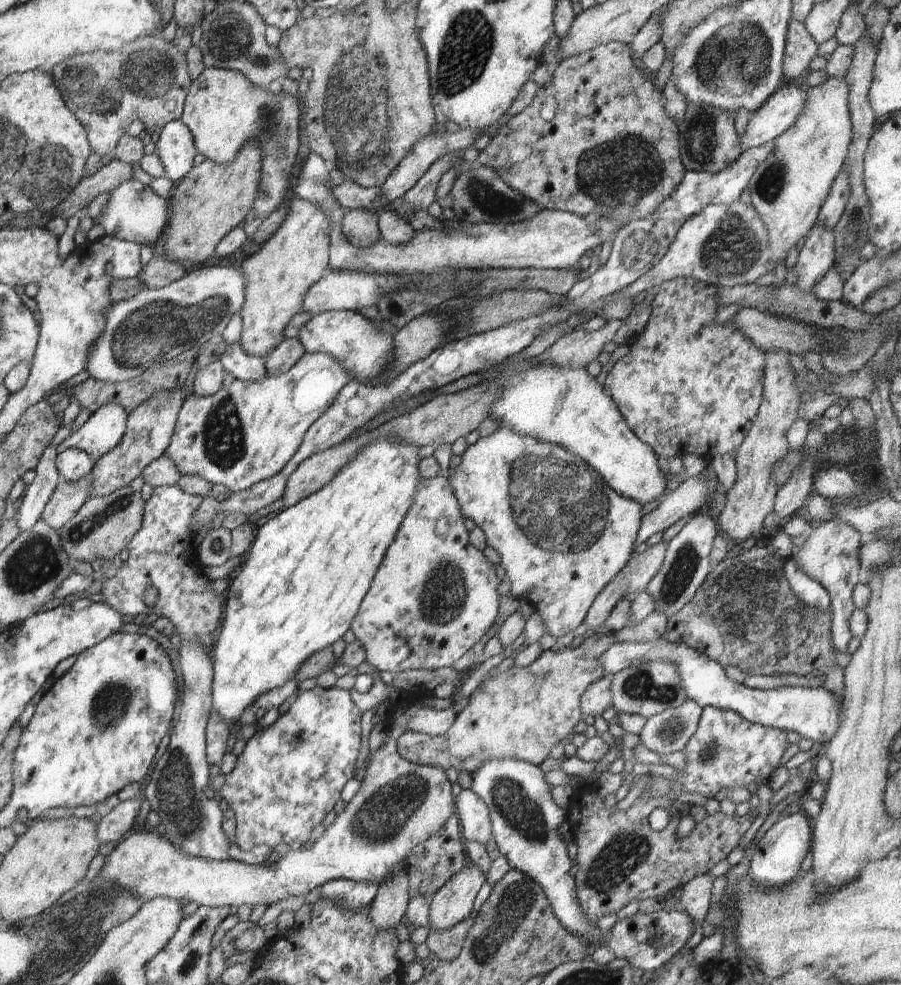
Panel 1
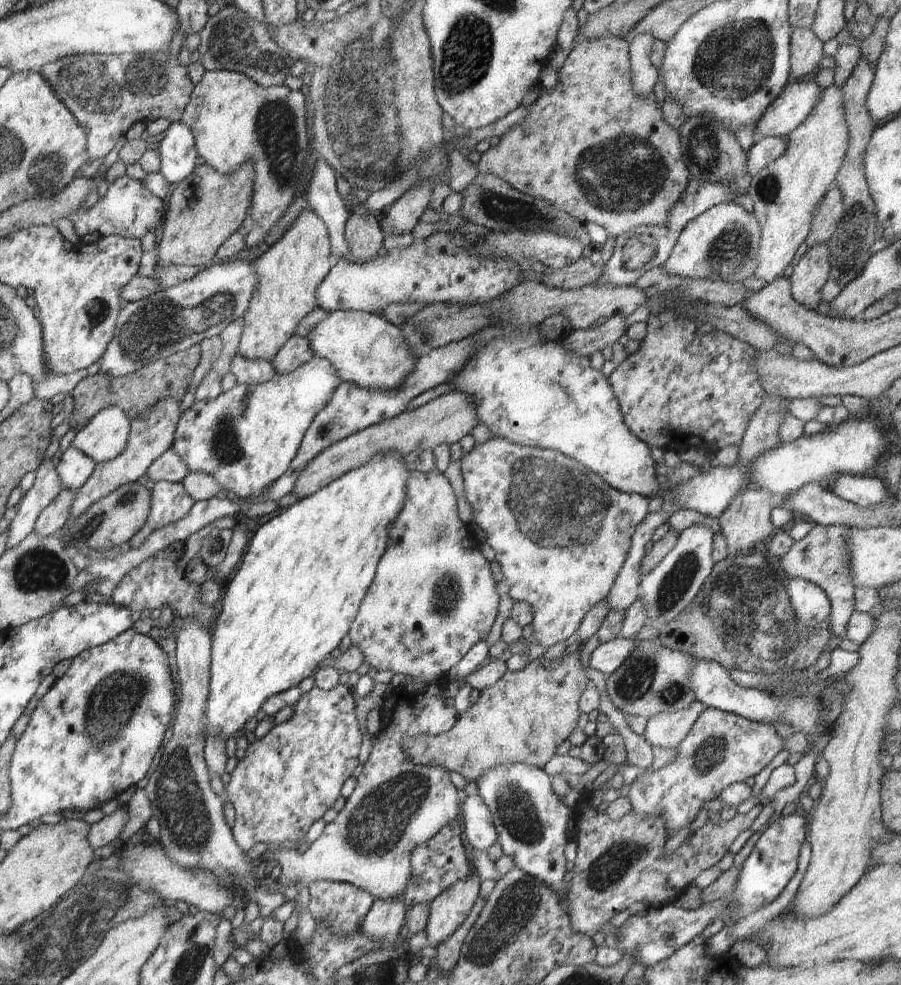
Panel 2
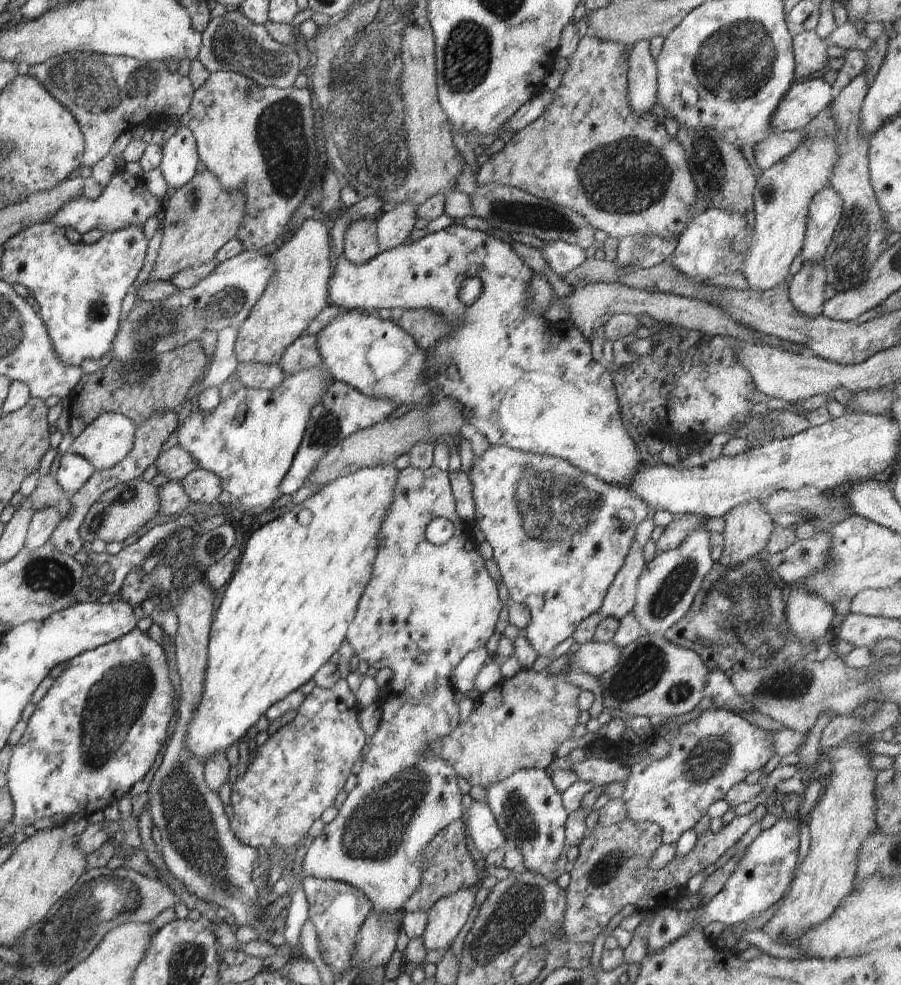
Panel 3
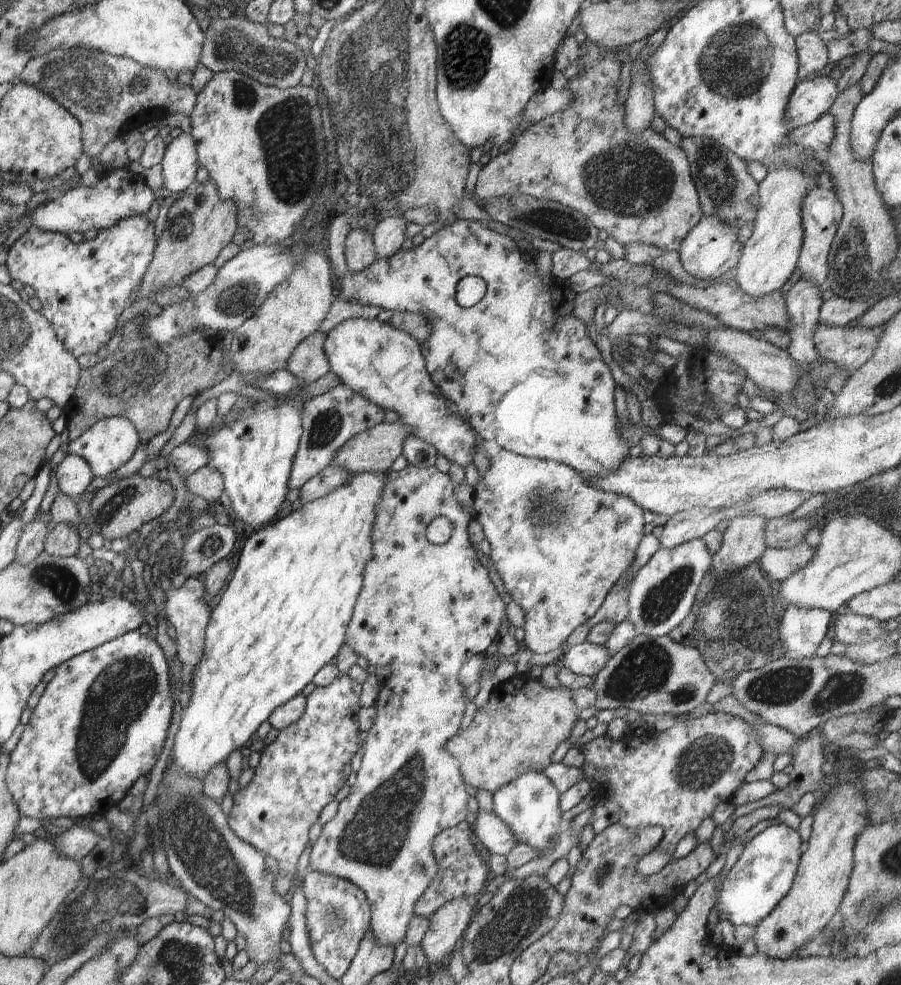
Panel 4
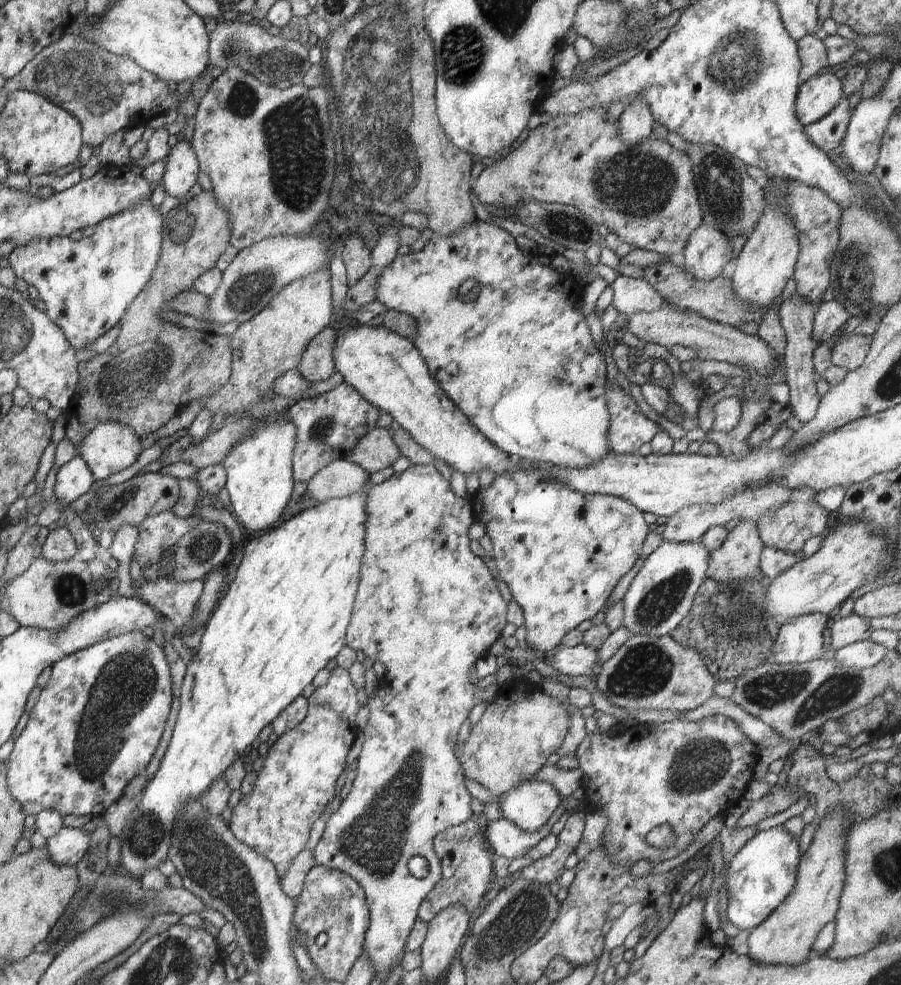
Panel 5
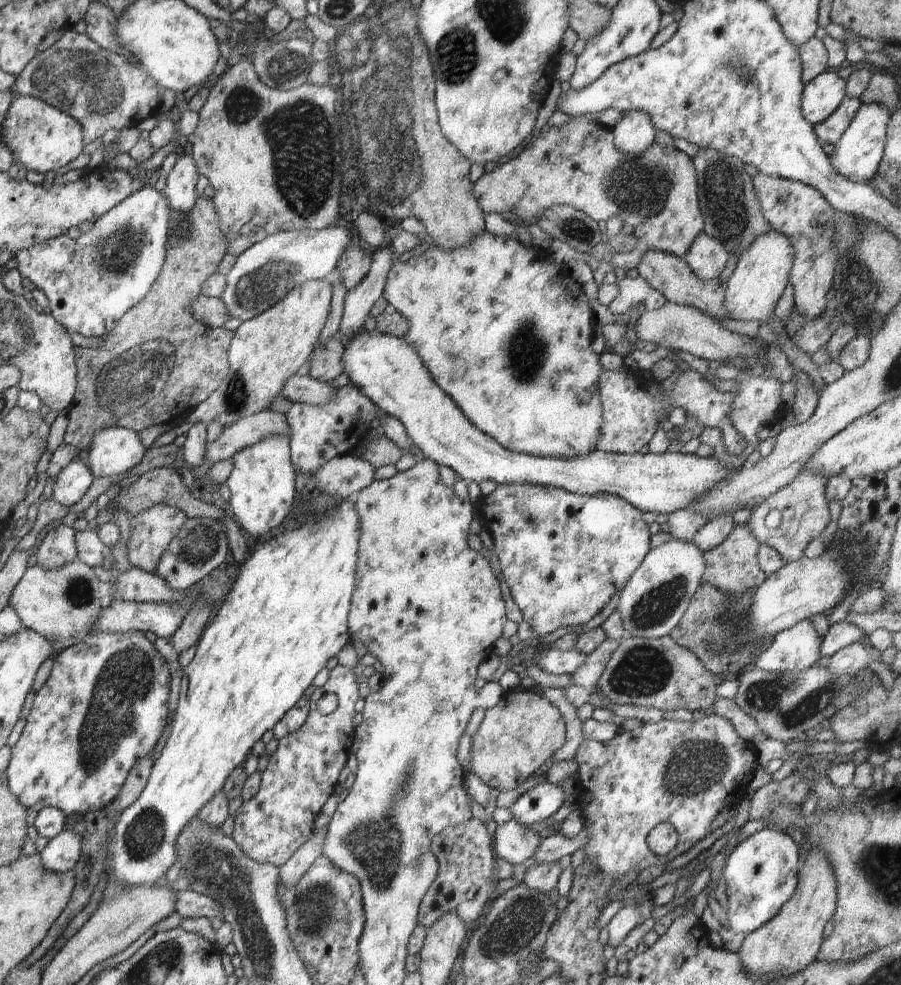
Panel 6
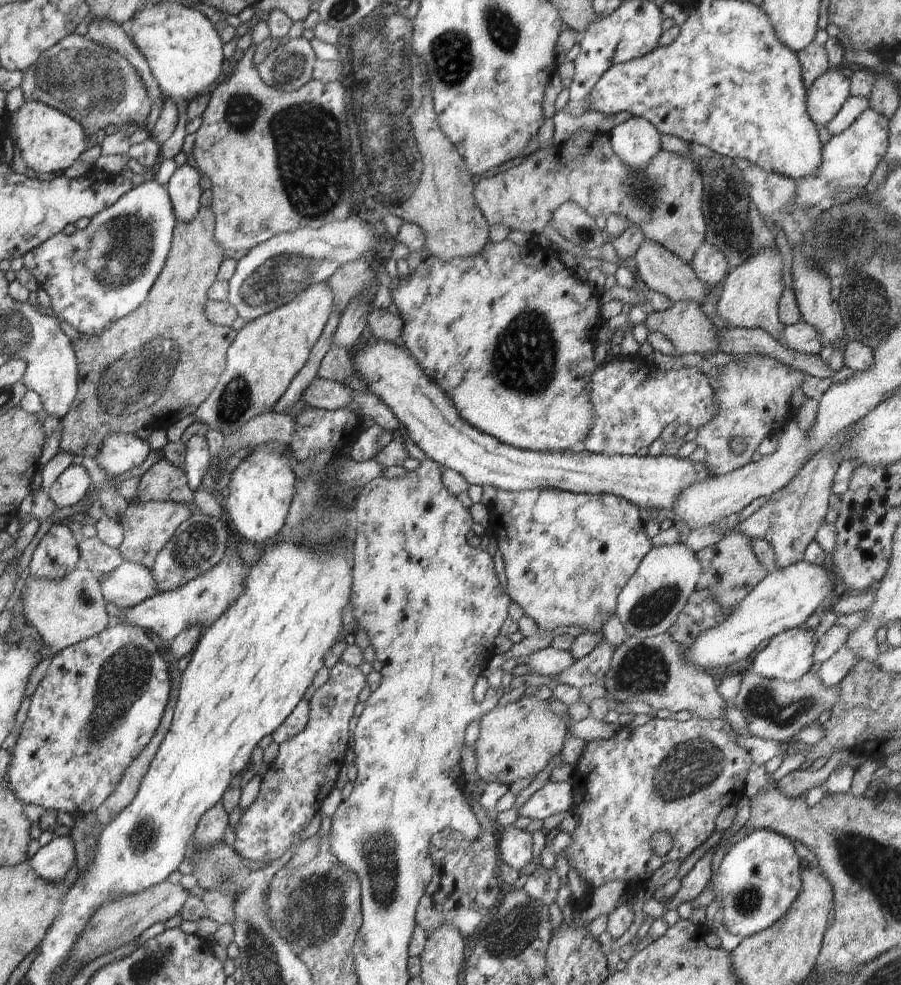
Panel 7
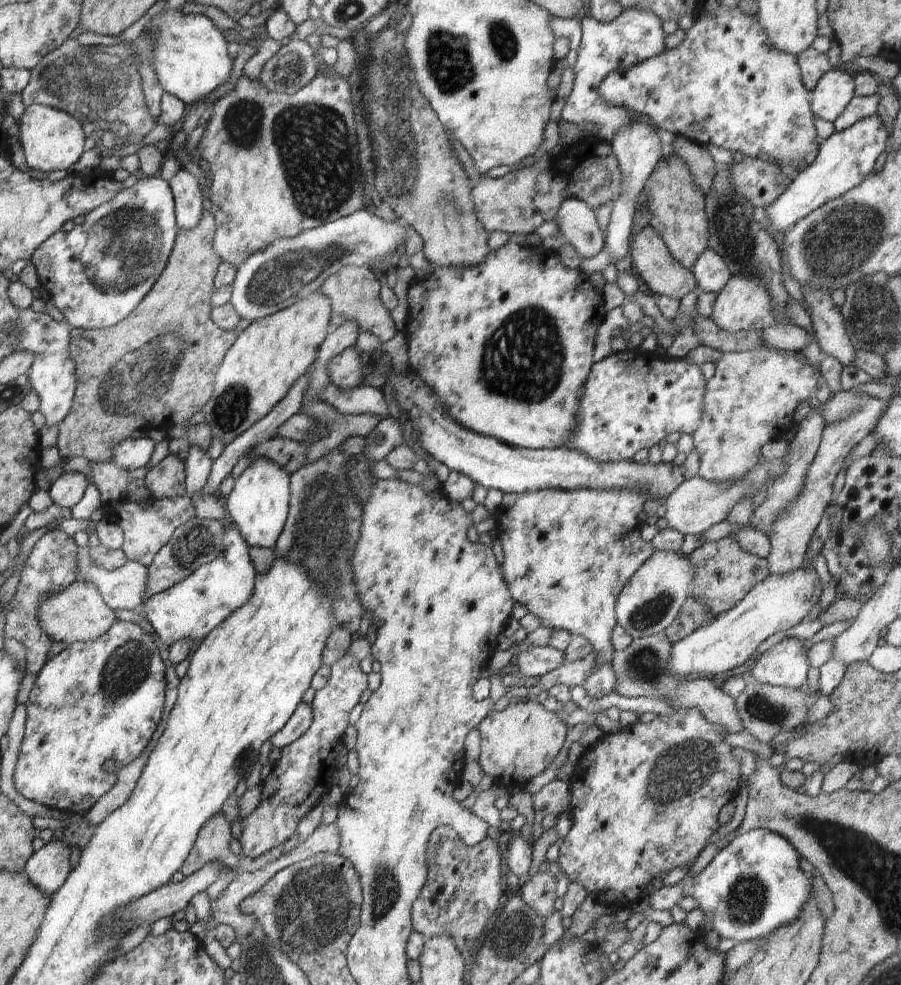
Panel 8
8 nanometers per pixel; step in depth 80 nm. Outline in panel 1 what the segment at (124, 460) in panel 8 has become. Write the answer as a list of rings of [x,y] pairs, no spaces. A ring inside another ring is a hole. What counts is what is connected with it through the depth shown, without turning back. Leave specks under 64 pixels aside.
[[[108,403],[95,410],[89,419],[57,446],[57,452],[76,447],[98,460],[121,441],[127,427],[127,412],[122,406]]]

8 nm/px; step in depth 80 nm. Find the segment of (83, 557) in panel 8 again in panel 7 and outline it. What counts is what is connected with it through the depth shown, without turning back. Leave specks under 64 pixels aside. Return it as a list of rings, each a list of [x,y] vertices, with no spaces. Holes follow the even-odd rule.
[[[124,561],[104,581],[100,580],[100,590],[105,602],[124,609],[134,608],[159,594],[150,570],[131,561]]]

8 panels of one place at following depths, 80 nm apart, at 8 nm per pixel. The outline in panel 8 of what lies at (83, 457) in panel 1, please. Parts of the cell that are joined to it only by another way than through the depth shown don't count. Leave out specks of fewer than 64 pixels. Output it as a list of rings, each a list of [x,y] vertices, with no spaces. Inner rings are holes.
[[[63,472],[62,476],[50,486],[47,494],[53,504],[72,509],[82,500],[89,484],[86,476],[80,472]]]

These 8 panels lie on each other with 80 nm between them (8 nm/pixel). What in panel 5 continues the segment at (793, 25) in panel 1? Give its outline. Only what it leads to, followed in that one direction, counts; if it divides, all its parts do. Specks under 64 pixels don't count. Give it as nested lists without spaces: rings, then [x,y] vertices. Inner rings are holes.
[[[808,34],[804,36],[796,42],[796,45],[798,46],[798,55],[802,64],[799,76],[802,84],[817,75],[823,68],[828,67],[829,63],[826,48],[815,35]]]

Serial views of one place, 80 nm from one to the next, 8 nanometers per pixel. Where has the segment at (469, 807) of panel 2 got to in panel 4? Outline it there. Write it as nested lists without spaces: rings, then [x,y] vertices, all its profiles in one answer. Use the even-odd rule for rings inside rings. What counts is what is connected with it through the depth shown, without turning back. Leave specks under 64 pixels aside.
[[[479,809],[477,814],[476,822],[472,825],[474,834],[488,852],[506,857],[514,846],[519,845],[520,840],[514,838],[514,832],[510,832],[508,824],[495,813],[490,814]]]

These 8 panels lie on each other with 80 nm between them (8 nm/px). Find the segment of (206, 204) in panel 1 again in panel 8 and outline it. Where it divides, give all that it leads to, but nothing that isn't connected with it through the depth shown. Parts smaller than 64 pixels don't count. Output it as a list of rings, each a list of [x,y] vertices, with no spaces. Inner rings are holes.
[[[204,211],[196,228],[180,229],[162,276],[127,318],[101,330],[71,328],[68,352],[74,362],[76,394],[70,413],[58,427],[56,447],[63,458],[83,457],[90,463],[106,463],[114,454],[114,446],[131,438],[134,431],[168,429],[178,424],[183,425],[190,446],[208,451],[212,438],[208,426],[192,424],[190,420],[212,398],[216,372],[237,338],[234,331],[224,331],[216,326],[211,316],[213,283],[221,264],[213,248],[215,233],[216,222],[209,211]]]

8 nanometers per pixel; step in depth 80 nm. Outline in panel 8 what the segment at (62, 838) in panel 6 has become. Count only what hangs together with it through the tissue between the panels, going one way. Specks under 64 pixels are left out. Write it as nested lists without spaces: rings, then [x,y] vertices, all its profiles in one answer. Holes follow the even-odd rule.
[[[54,839],[28,858],[24,874],[42,894],[52,897],[68,878],[69,857],[70,848]]]

